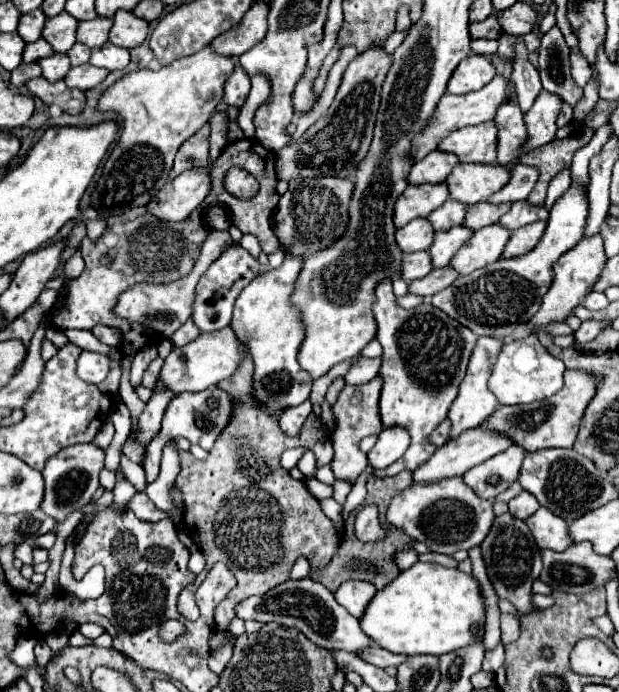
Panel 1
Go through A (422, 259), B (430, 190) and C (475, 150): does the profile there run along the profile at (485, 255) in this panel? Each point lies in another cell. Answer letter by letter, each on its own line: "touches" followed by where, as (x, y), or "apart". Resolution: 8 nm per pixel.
A: apart
B: apart
C: apart

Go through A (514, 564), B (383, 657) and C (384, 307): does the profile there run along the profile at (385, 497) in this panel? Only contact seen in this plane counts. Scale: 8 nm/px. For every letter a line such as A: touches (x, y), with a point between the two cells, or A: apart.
A: apart
B: apart
C: touches (392, 475)

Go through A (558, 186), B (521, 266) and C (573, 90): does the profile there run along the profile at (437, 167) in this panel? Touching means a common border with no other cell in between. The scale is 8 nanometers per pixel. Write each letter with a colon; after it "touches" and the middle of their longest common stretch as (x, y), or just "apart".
A: apart
B: apart
C: apart

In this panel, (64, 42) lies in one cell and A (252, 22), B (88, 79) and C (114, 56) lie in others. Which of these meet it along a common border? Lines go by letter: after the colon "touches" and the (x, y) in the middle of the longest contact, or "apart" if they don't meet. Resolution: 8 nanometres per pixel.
A: apart
B: apart
C: apart

